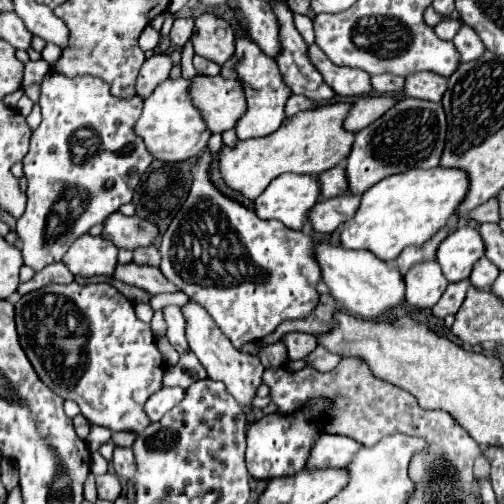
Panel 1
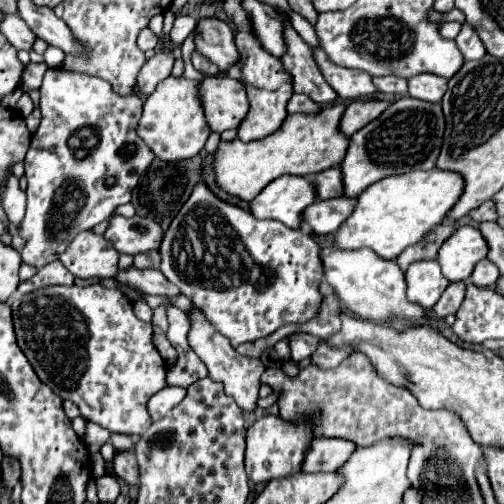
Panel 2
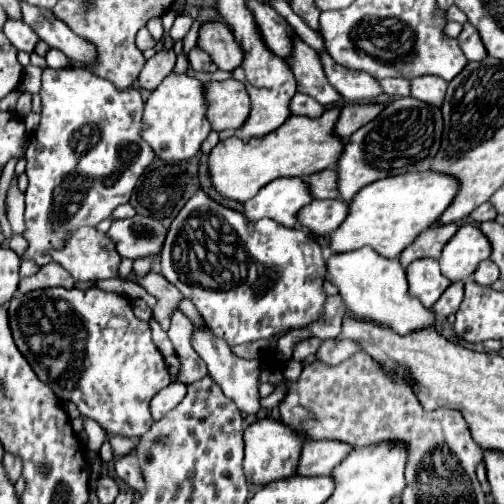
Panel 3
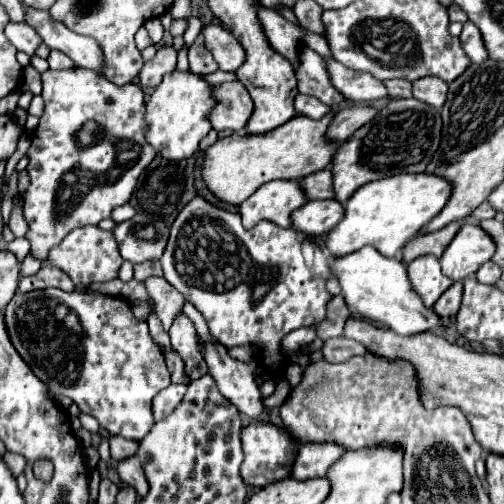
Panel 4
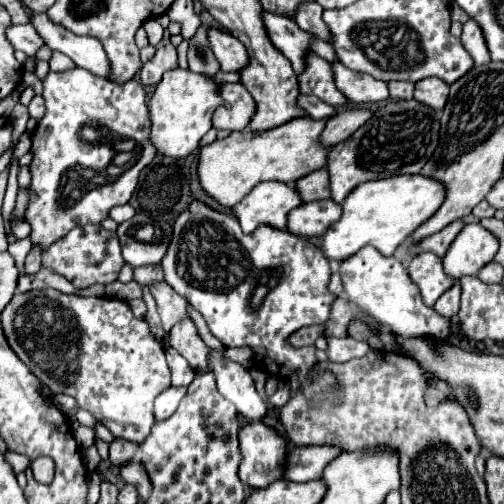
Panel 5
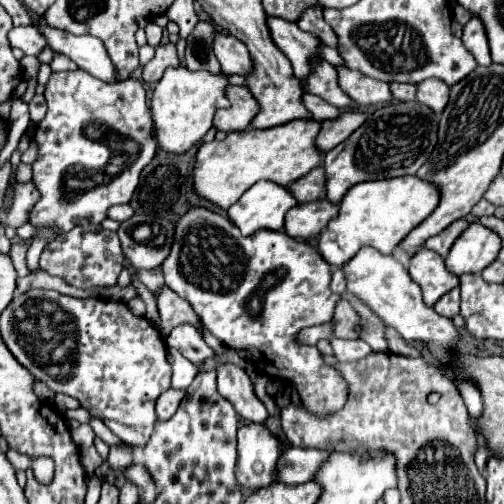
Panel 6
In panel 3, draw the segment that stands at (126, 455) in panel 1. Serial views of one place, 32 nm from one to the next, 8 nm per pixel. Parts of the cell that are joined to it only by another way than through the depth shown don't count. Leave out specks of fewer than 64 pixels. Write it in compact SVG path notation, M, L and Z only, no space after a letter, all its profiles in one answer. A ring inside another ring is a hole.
M136 454L122 456L120 460L114 462L114 468L116 468L116 474L120 480L124 480L128 486L132 486L138 492L144 492L144 478L142 478L140 464L136 460Z

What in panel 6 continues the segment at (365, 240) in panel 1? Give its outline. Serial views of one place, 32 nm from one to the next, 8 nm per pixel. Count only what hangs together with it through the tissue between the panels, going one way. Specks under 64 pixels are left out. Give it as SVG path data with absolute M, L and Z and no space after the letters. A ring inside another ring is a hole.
M416 176L354 184L340 200L338 216L334 216L318 234L318 252L334 268L342 268L362 246L372 246L382 254L392 254L404 236L432 214L438 200L440 194L436 186Z

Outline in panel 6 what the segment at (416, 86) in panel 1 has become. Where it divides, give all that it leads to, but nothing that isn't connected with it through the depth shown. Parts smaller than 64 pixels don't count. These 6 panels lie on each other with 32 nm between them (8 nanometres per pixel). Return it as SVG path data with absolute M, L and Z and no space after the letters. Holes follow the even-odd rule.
M424 80L424 84L418 84L416 100L428 108L432 108L436 114L440 114L448 104L448 92L450 88L440 80Z

